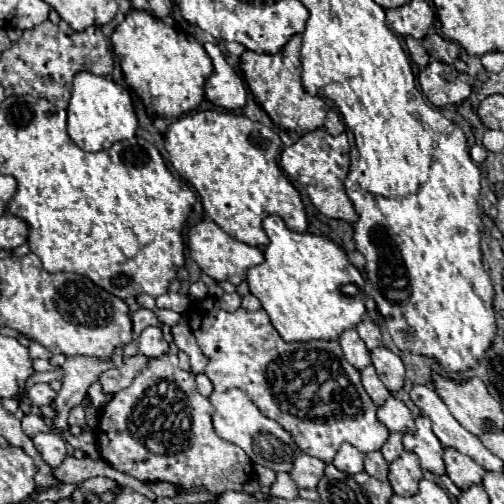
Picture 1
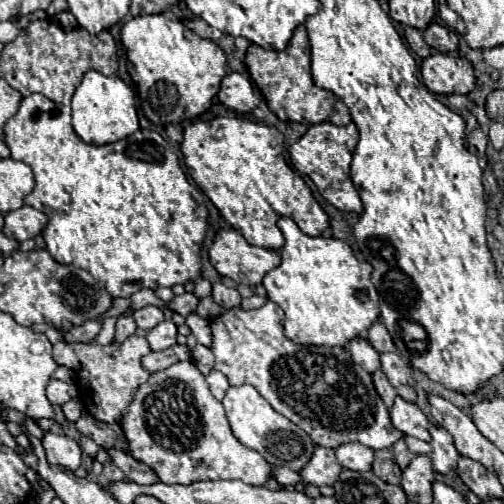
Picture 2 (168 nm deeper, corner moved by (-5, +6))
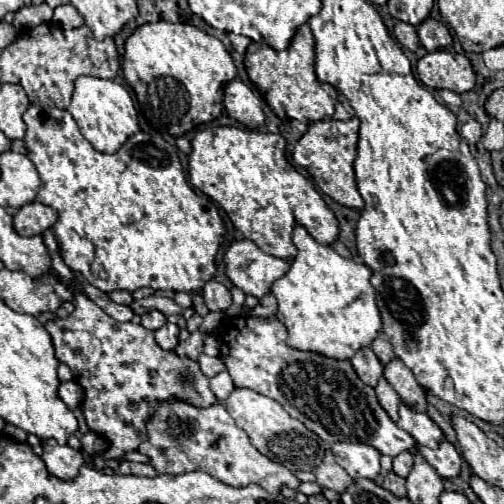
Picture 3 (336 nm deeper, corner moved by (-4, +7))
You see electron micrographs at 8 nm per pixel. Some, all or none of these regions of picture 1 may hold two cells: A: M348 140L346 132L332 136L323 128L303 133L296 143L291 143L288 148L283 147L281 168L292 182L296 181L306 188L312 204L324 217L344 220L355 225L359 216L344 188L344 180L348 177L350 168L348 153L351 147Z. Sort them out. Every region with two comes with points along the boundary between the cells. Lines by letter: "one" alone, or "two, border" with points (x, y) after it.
A: one

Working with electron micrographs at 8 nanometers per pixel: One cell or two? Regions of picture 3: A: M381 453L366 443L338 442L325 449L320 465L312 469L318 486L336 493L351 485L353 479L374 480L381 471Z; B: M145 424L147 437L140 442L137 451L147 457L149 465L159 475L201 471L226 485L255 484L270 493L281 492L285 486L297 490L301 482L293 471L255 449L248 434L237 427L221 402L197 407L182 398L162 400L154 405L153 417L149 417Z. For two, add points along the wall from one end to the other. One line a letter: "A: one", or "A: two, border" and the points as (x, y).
A: two, border (330, 447), (335, 462), (352, 479)
B: one

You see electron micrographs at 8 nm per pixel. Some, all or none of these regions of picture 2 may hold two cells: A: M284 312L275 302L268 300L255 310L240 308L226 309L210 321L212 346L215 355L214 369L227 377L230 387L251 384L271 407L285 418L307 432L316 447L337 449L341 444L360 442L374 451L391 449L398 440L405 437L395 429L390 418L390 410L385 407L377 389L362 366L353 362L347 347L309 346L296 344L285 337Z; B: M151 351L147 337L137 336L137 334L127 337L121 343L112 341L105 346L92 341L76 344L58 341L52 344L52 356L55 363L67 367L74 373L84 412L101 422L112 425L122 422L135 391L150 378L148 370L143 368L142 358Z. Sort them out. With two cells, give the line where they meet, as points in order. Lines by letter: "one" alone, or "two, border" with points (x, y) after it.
A: one
B: one

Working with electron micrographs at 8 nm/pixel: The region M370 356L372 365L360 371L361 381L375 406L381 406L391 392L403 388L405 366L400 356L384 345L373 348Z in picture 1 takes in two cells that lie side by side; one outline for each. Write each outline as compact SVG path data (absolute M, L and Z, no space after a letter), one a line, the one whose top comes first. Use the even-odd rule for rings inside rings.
M384 345L373 348L370 356L372 365L387 390L390 392L401 390L405 379L405 366L400 356Z
M373 365L366 366L366 368L360 371L361 381L364 385L364 389L375 406L381 406L384 404L386 399L389 398L391 392L387 390L386 386L384 386L382 380L376 373L376 368Z

